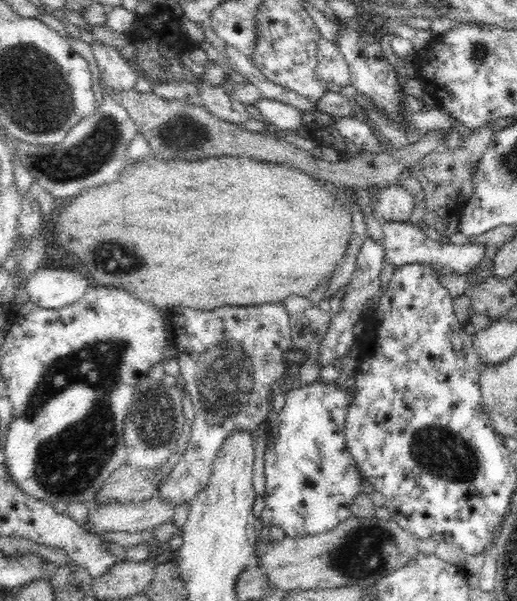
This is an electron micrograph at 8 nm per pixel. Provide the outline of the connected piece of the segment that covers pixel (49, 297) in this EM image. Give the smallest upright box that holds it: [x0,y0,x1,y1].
[26,264,89,309]

